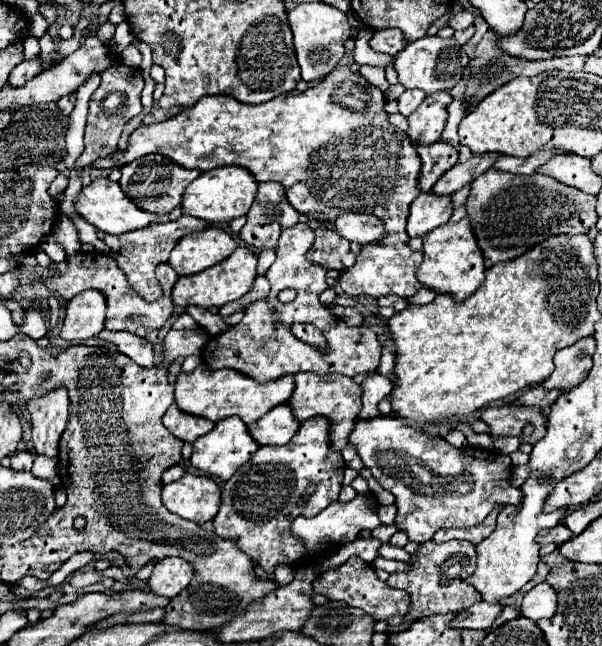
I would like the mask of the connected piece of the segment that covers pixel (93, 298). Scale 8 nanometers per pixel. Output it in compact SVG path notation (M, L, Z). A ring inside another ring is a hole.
M83 291L65 305L65 319L59 337L67 341L83 341L95 337L105 323L107 301L99 291Z

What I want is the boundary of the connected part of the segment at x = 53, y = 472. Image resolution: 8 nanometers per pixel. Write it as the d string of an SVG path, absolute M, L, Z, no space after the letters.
M35 455L35 463L31 473L39 479L47 479L53 481L55 487L59 487L59 475L57 475L57 459L45 457L45 455Z

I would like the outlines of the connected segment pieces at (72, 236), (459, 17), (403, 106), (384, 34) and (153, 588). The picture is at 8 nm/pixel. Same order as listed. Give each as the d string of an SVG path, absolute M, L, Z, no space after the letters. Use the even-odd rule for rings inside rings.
M61 217L55 227L53 227L53 235L59 241L59 245L67 251L67 255L77 255L81 251L81 241L79 241L79 233L73 225L71 219Z
M459 11L449 19L449 27L453 27L455 31L459 29L467 29L473 25L473 15L469 11Z
M409 89L409 91L405 91L397 101L399 101L399 113L401 115L411 115L421 103L423 103L423 99L425 99L425 93L423 91L419 91L419 89Z
M383 29L383 31L375 31L375 35L371 37L369 45L379 51L379 53L387 53L391 57L399 55L399 51L403 51L405 47L405 39L403 39L403 31L399 29Z
M167 557L153 567L151 577L147 579L147 587L155 595L163 595L167 599L173 599L189 585L191 577L193 577L191 563L187 563L179 557Z

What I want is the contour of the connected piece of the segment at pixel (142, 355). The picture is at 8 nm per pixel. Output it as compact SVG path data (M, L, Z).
M103 329L99 333L99 339L113 343L119 353L127 355L137 365L147 367L147 369L155 367L155 351L153 351L153 345L147 339L131 335L129 331L117 331L117 333L113 333L113 331L107 331L107 329Z

